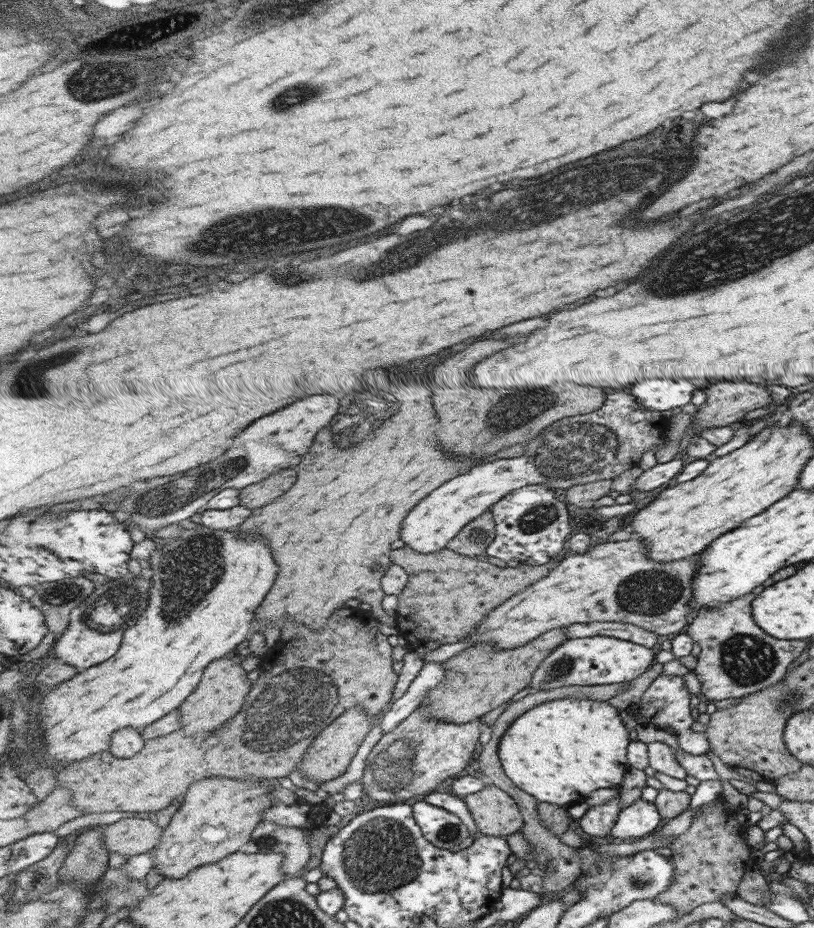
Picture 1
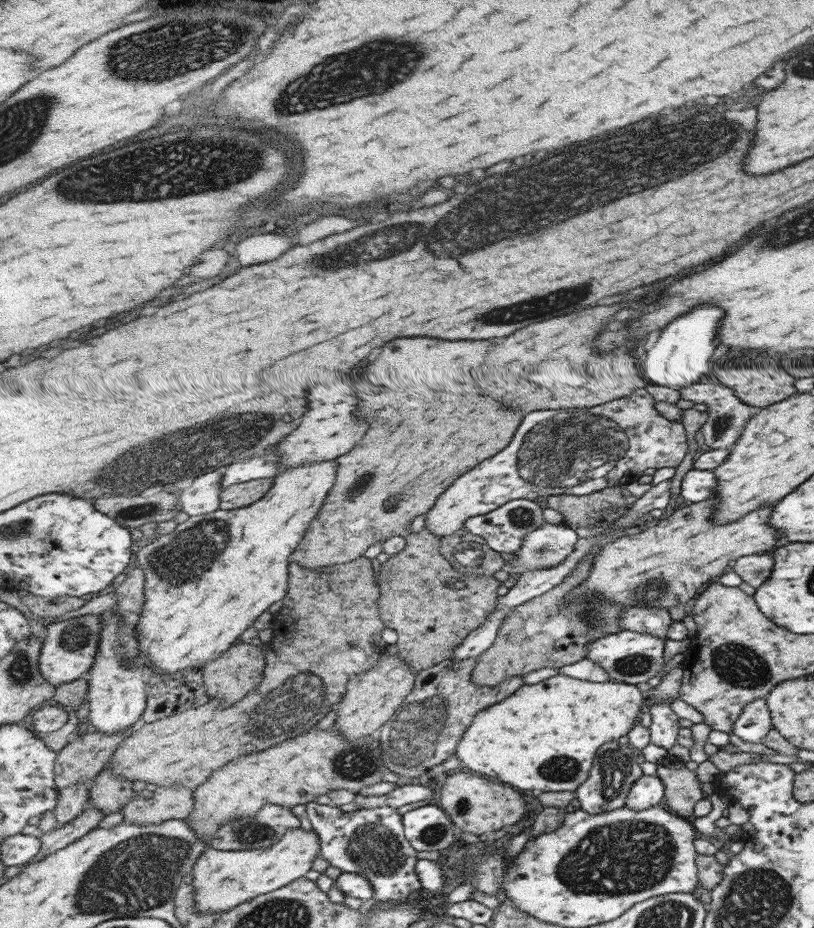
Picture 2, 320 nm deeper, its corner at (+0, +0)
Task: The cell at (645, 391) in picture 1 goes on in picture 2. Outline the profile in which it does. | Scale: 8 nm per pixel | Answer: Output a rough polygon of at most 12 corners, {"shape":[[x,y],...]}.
{"shape":[[697,306],[647,352],[650,383],[705,380],[725,310]]}

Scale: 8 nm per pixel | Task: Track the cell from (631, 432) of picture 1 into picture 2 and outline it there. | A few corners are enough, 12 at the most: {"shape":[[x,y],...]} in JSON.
{"shape":[[644,388],[526,414],[426,514],[441,538],[509,502],[675,468],[681,421]]}

